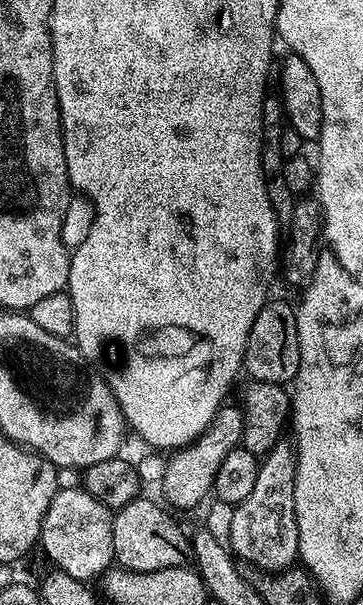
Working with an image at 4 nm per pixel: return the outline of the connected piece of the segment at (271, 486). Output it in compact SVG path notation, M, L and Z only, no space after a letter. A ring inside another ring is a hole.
M279 439L262 457L257 483L253 485L249 498L234 505L232 511L235 513L231 516L230 551L240 561L255 560L259 570L290 569L299 555L299 527L293 498L299 454L296 445L288 440Z

